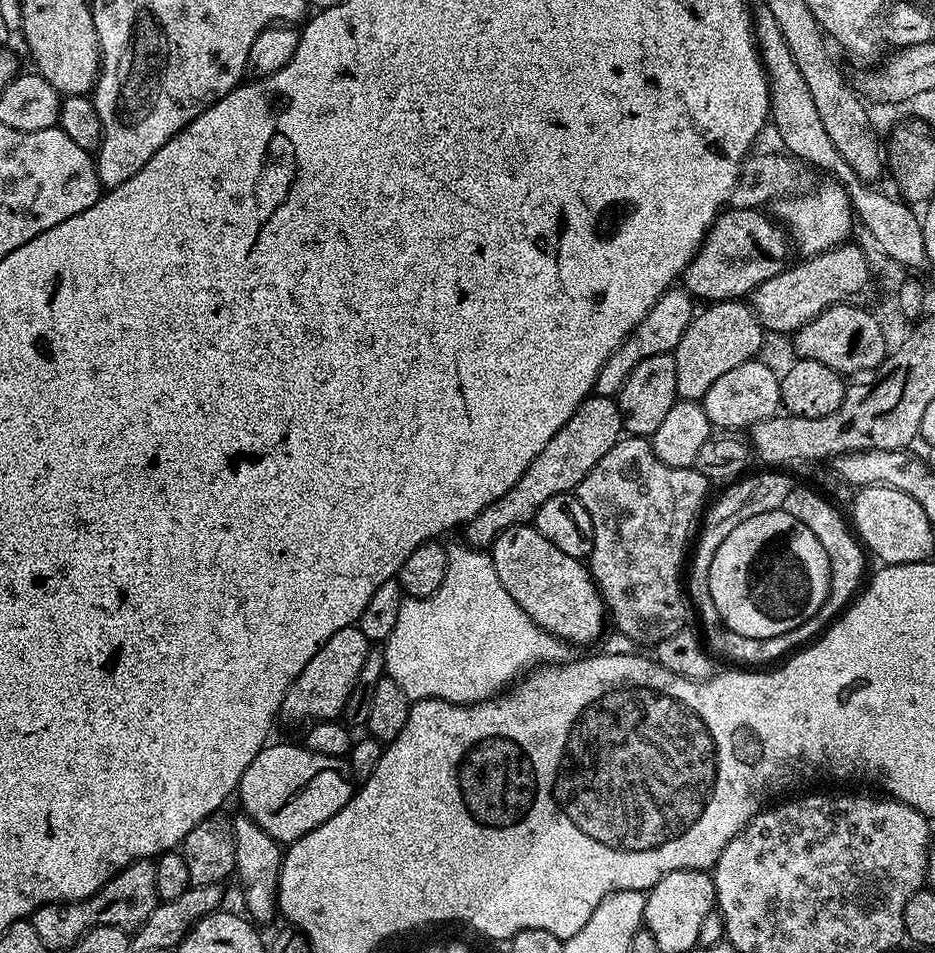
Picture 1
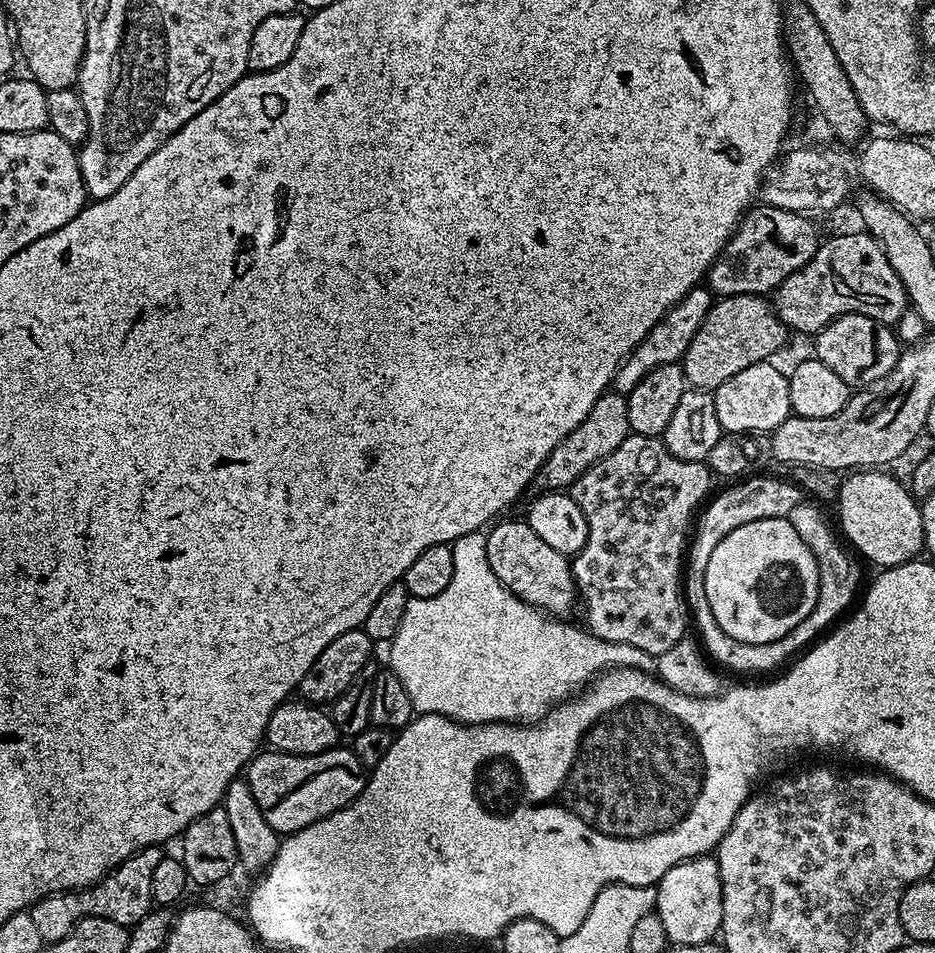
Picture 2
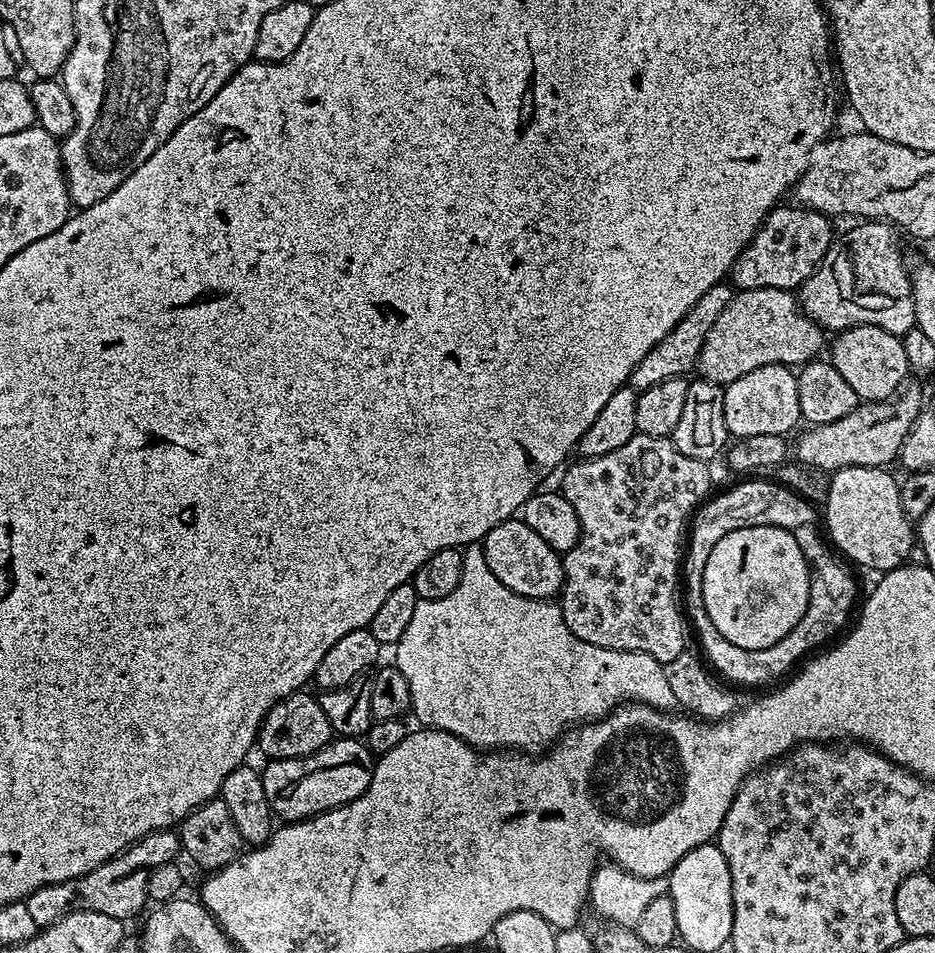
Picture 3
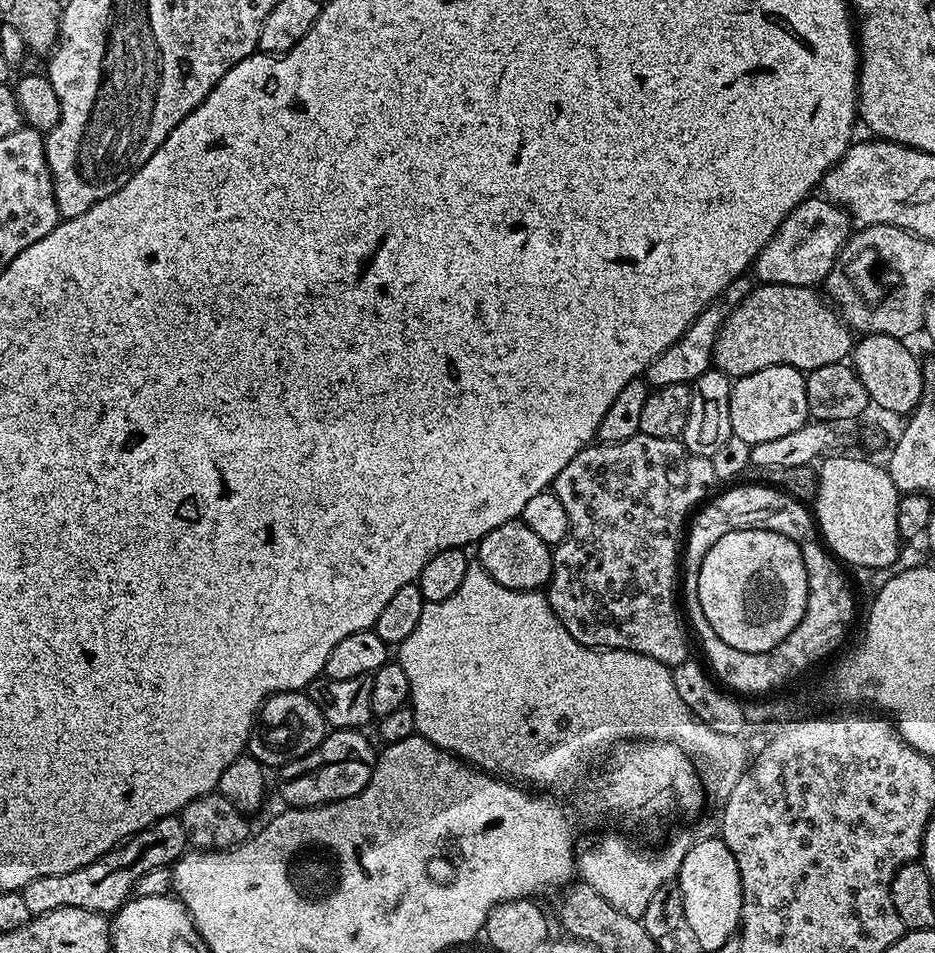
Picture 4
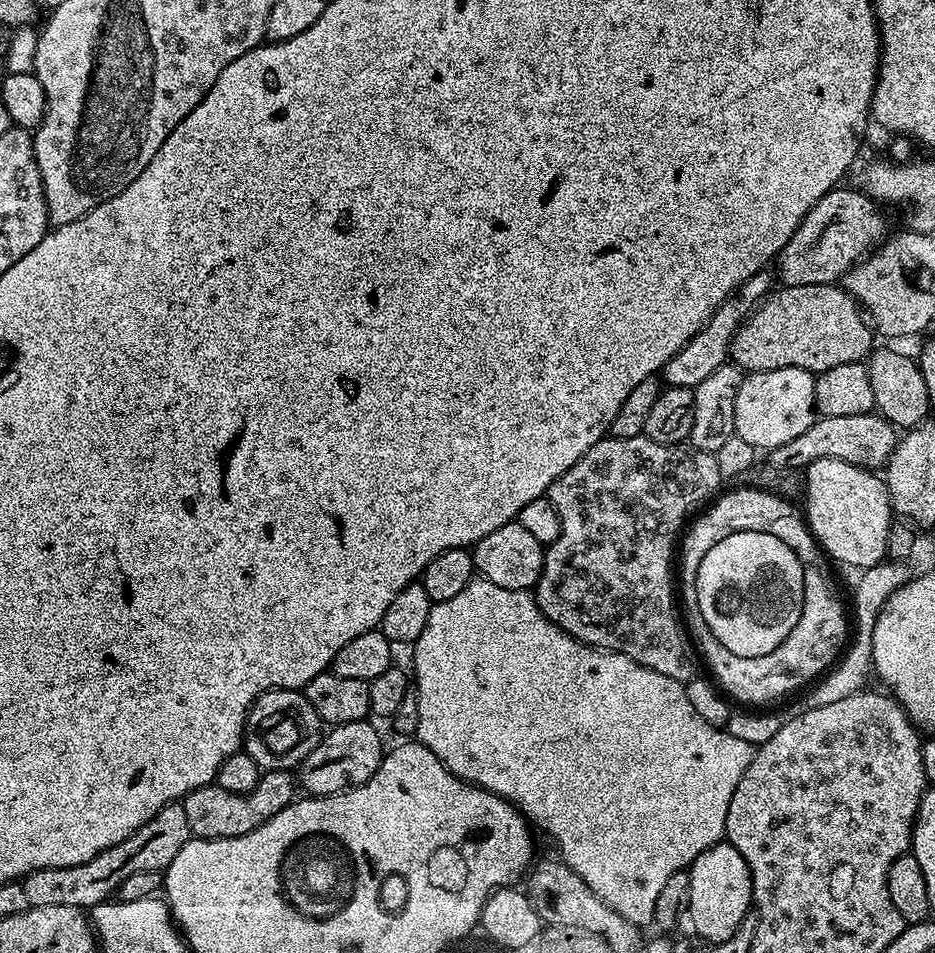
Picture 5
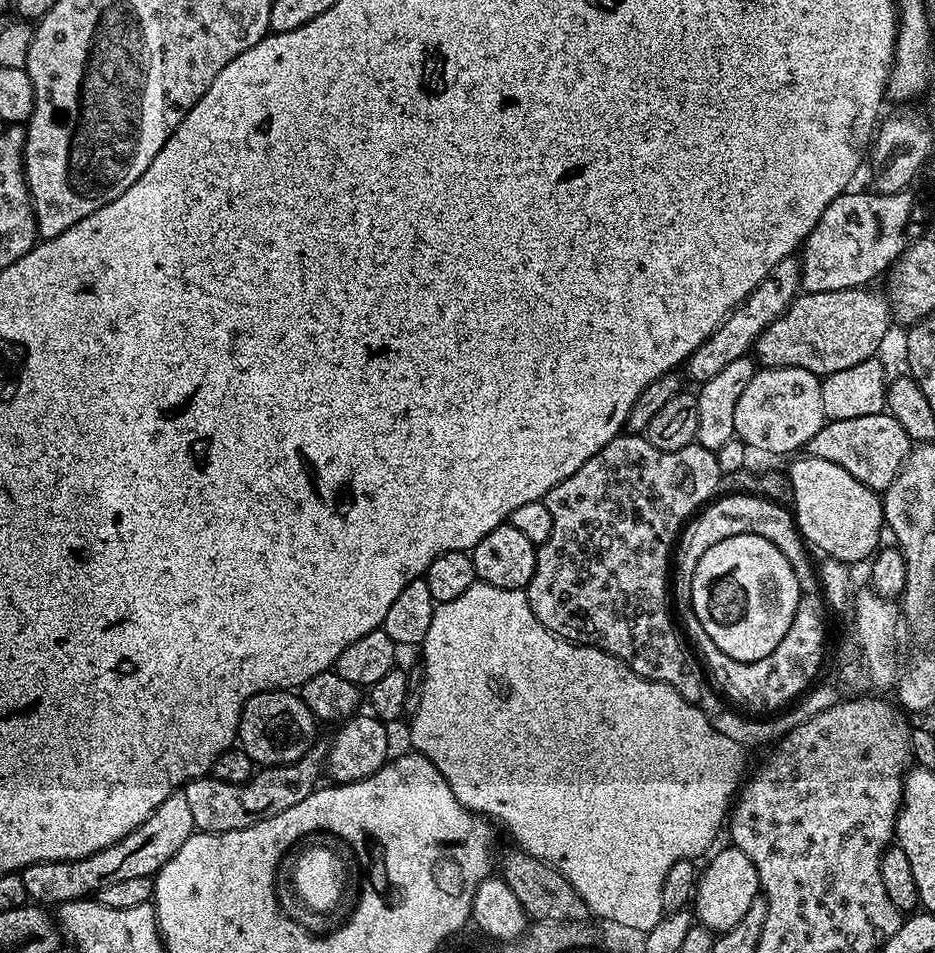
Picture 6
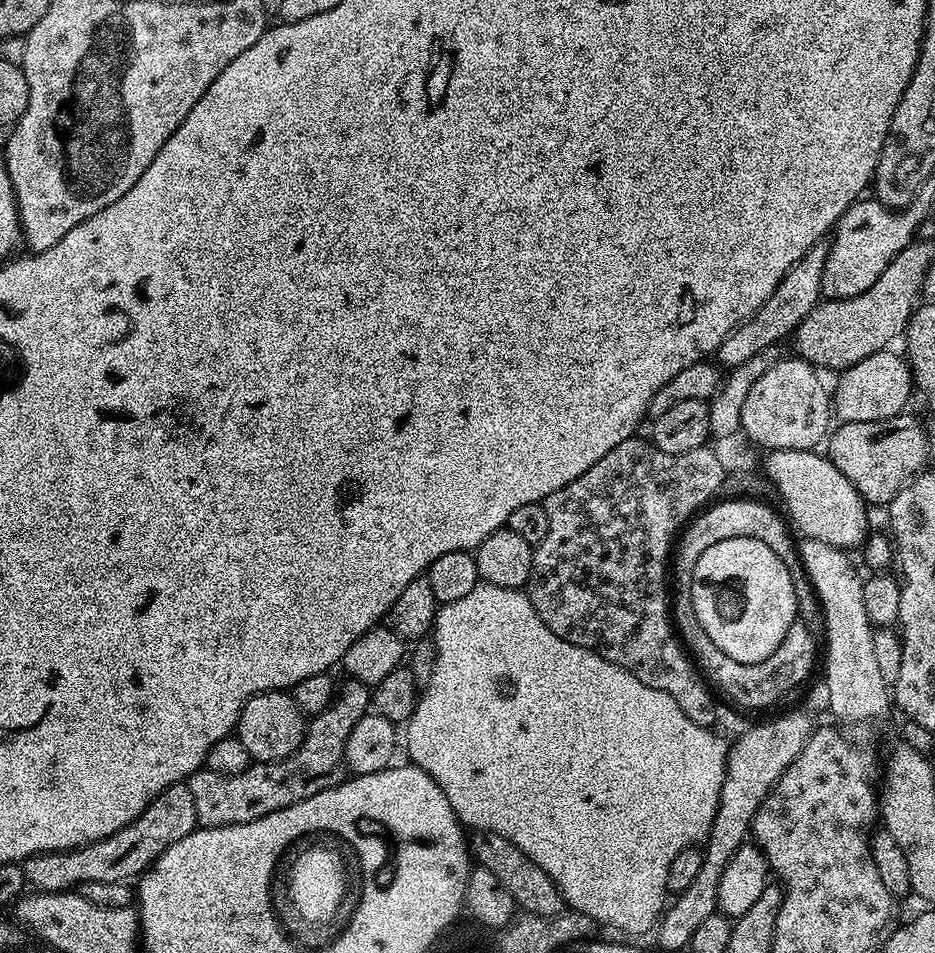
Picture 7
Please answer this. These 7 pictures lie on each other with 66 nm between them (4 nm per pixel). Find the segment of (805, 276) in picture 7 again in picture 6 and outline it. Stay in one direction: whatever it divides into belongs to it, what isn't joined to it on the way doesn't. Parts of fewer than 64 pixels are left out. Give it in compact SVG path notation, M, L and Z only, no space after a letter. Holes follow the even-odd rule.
M789 258L779 264L768 279L759 284L756 289L748 295L748 299L738 308L732 309L728 314L728 319L716 327L716 332L710 334L710 338L706 338L706 342L702 342L702 346L698 346L698 350L694 350L694 354L690 354L690 358L686 362L688 368L688 376L693 380L696 386L701 386L706 382L710 382L712 378L717 378L730 362L737 362L738 358L749 355L753 351L757 338L768 329L768 327L781 316L781 314L796 300L796 297L802 292L802 264L799 259Z

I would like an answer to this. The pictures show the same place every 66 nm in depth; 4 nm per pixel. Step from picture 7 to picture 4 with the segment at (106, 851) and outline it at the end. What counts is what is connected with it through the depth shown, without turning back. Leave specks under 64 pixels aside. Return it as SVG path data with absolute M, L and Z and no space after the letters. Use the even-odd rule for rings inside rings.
M179 815L164 816L136 835L128 837L124 843L102 854L94 862L78 870L70 870L70 874L46 874L46 878L34 878L34 882L30 882L22 890L26 907L30 909L32 917L41 916L50 910L62 910L66 906L115 914L135 893L136 884L142 874L150 874L150 870L175 865L188 847L186 826L182 826Z

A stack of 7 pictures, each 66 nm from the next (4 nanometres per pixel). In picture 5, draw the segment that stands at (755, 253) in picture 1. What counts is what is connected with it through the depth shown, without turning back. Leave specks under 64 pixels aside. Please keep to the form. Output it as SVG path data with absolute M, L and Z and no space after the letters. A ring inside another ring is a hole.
M844 187L831 188L821 200L816 202L798 226L798 230L794 230L790 242L786 242L786 246L778 257L778 265L780 264L778 280L781 285L818 286L843 281L844 275L851 268L856 267L873 249L884 243L890 232L887 222L884 221L885 209L866 192L862 190L855 192L852 188Z

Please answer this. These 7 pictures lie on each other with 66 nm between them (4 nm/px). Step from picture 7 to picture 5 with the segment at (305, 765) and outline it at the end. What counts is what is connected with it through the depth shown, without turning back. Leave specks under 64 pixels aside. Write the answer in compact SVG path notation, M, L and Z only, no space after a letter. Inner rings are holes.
M265 771L254 786L254 790L244 794L222 790L220 784L213 782L191 792L189 796L184 797L182 803L193 837L201 840L217 840L238 838L242 834L250 834L250 830L258 830L262 822L270 822L274 814L282 811L285 806L297 799L297 796L298 784L291 771Z

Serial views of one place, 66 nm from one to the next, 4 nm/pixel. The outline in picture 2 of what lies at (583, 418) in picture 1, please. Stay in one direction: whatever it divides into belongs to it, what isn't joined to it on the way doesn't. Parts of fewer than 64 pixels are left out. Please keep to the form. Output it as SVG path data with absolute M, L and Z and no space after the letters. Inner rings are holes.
M615 390L603 392L598 402L594 402L594 410L590 410L584 421L570 430L570 434L566 434L566 438L562 438L562 442L546 458L546 462L540 467L539 483L544 483L543 487L548 490L571 489L573 482L583 472L590 470L590 466L606 458L606 454L614 454L614 450L618 450L618 446L622 446L622 442L630 434L626 418L627 401L627 395Z

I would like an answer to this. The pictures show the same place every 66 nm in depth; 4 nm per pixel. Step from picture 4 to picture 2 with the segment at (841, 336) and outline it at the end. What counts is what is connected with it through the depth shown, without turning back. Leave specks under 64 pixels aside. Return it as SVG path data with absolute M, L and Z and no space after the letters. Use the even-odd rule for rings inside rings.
M738 294L717 299L684 355L685 381L693 389L714 390L722 386L726 378L734 378L734 374L746 370L746 366L771 361L787 336L790 336L789 329L776 317L776 309L764 296Z

